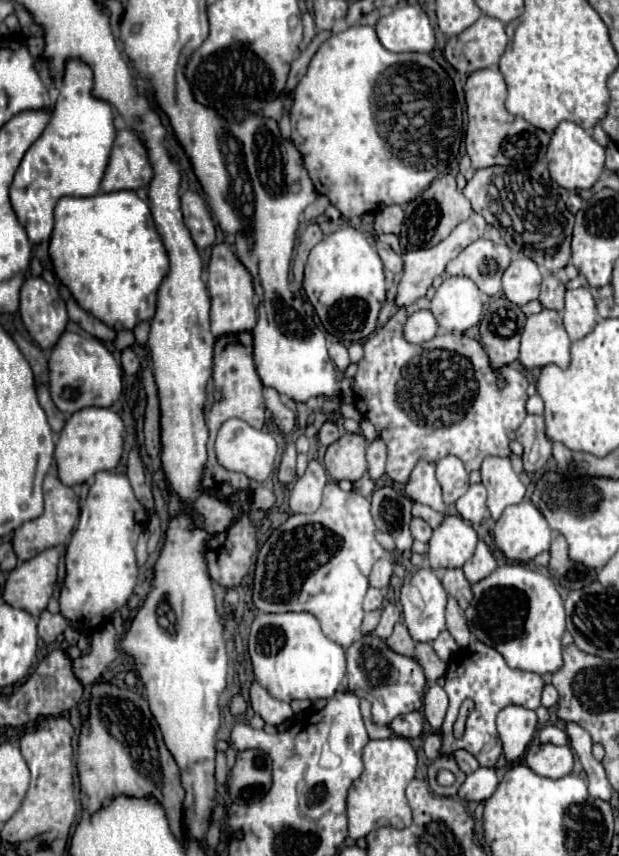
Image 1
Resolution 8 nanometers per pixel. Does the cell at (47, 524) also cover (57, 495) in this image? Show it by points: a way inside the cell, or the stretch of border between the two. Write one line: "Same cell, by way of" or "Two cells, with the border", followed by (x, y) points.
Same cell, by way of (49, 506)

